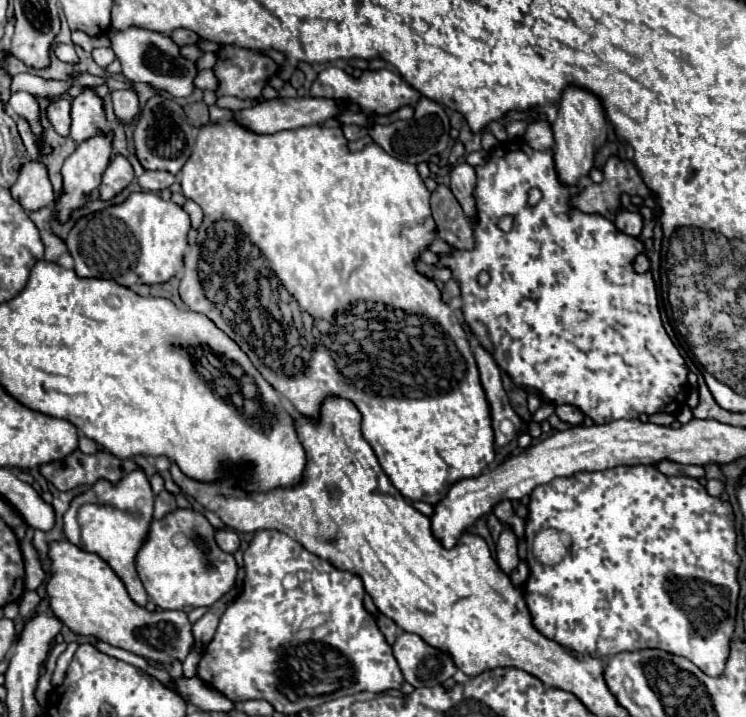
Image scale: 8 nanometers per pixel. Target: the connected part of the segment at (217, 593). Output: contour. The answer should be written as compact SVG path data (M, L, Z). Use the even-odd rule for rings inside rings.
M175 510L161 520L151 520L145 542L135 556L137 574L149 598L163 610L191 612L197 606L211 606L225 596L237 574L237 562L231 554L223 552L215 542L215 528L209 520L195 510ZM173 536L185 536L187 544L177 546Z

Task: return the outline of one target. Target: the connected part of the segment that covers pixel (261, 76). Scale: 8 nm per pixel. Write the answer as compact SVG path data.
M225 46L219 52L219 62L213 68L219 78L217 96L259 98L267 78L273 76L279 66L259 52L243 50L237 46Z

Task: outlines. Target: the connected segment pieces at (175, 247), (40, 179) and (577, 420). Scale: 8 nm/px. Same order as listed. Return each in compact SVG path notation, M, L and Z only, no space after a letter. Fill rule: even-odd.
M133 192L125 202L107 206L101 212L81 216L69 230L67 250L75 260L77 276L107 278L121 286L161 284L175 276L183 264L191 220L175 202L165 202L155 192Z
M25 162L11 194L27 212L53 204L53 186L47 176L47 166L41 162Z
M561 404L561 406L555 406L555 414L559 416L561 422L567 422L571 426L579 426L583 422L583 412L579 412L579 408L575 406L569 406L569 404Z

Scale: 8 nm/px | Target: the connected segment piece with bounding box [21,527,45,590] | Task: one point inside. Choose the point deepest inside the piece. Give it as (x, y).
(34, 575)

